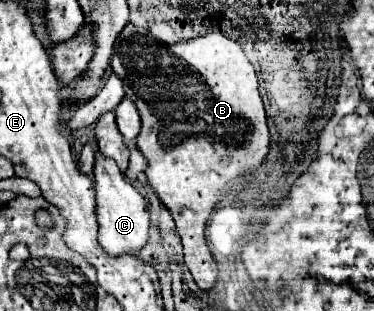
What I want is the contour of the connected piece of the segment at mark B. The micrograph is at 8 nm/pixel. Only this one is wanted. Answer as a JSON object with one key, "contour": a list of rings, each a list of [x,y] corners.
{"contour":[[[127,24],[115,42],[111,70],[123,80],[125,96],[133,100],[141,116],[141,132],[135,146],[147,158],[145,176],[175,220],[189,272],[199,288],[209,290],[217,280],[217,264],[205,244],[205,222],[225,190],[227,178],[233,176],[233,172],[227,170],[243,170],[245,166],[247,172],[261,166],[269,152],[269,130],[257,74],[247,62],[241,46],[219,32],[167,46],[155,40],[149,30],[133,24]]]}

